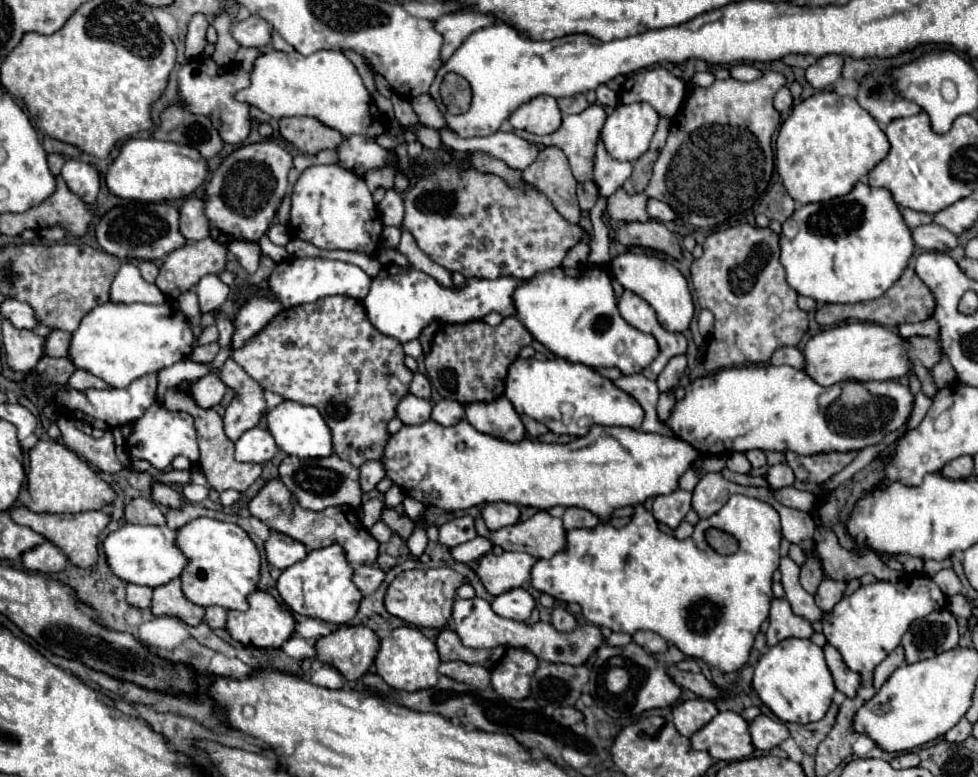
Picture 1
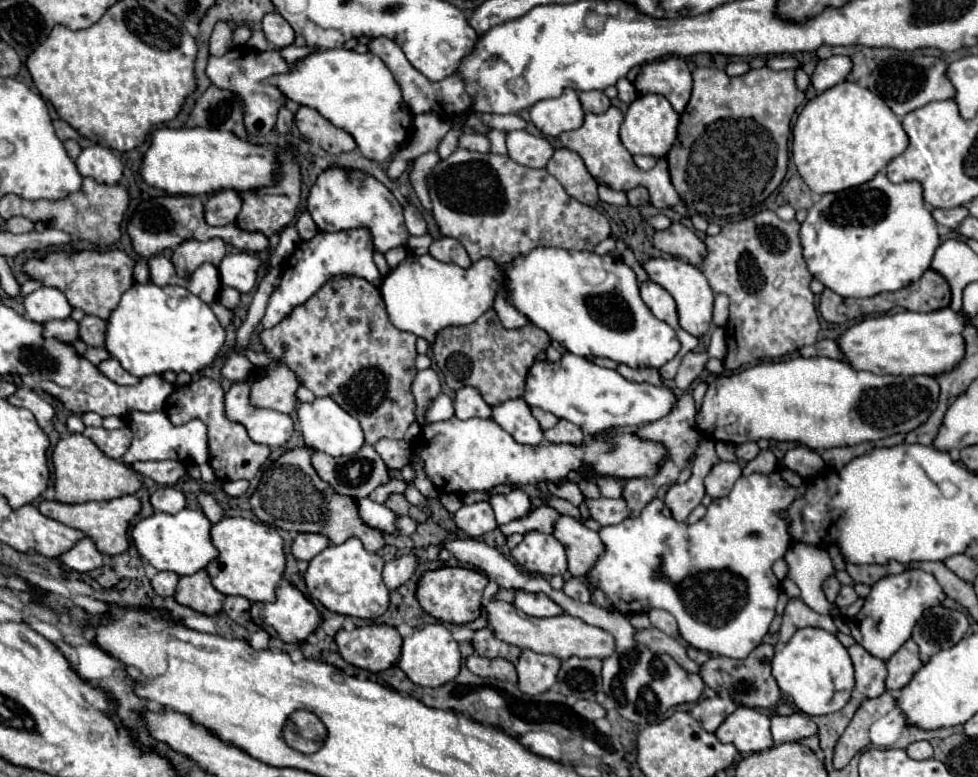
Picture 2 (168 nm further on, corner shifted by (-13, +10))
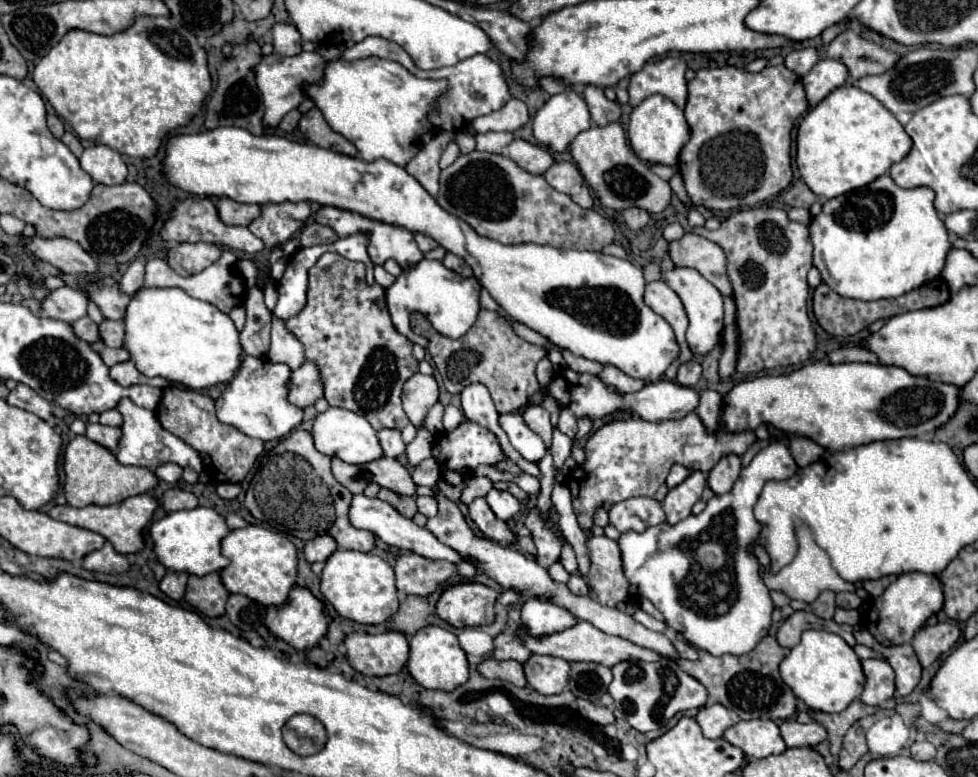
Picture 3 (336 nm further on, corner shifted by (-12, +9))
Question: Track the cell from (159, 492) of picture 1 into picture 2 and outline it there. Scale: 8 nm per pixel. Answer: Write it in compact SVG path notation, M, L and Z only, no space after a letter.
M200 492L200 494L198 494L198 504L200 504L202 512L206 514L206 518L208 518L212 524L216 524L218 520L222 520L222 518L224 518L222 508L216 504L216 500L214 500L210 494Z

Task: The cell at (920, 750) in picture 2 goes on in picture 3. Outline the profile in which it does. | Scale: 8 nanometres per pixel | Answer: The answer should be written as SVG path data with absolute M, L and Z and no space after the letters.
M915 741L909 753L915 761L931 761L935 757L935 747L929 741Z

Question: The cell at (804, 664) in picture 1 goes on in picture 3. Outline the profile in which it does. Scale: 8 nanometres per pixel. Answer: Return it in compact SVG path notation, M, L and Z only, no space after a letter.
M805 631L799 645L789 651L779 669L783 681L799 699L805 701L807 707L823 713L839 713L847 709L861 695L861 689L865 685L861 659L839 635L827 631Z

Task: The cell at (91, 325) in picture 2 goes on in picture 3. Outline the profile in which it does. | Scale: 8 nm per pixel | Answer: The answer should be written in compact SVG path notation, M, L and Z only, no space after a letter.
M103 321L99 325L99 331L101 331L101 337L103 337L103 343L107 347L121 347L123 345L123 339L125 339L125 323L123 321Z

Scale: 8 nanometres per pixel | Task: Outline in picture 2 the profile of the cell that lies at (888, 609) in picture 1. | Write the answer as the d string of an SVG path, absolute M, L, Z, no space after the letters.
M908 568L902 574L884 576L882 580L878 580L872 586L872 592L868 594L868 598L864 600L862 610L848 620L850 622L848 628L852 638L866 652L870 652L880 660L888 660L910 638L912 628L922 616L922 612L926 608L942 604L944 600L946 600L946 594L942 592L942 586L938 584L938 580L934 580L934 576L930 576L924 570Z

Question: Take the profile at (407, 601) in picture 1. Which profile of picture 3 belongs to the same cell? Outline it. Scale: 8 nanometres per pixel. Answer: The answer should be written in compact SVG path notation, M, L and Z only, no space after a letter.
M461 583L443 591L437 603L437 615L453 627L491 625L495 621L497 593L479 583Z

